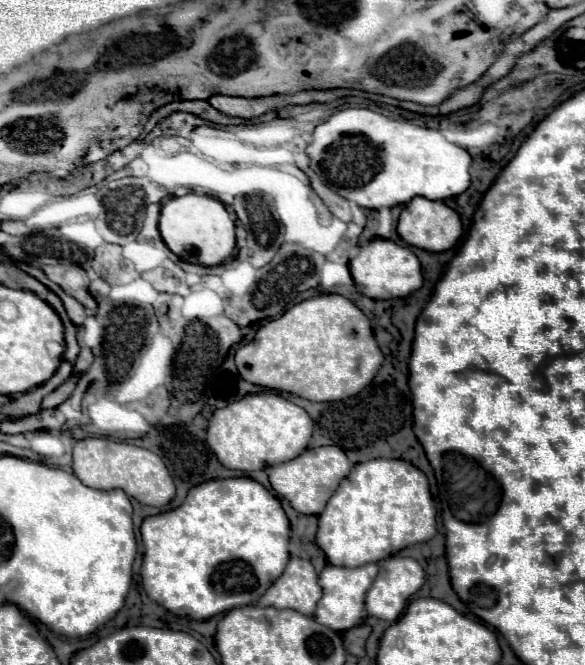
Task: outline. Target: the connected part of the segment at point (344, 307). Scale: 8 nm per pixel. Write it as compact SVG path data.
M318 294L264 324L254 340L236 352L238 374L252 384L290 392L312 402L338 402L366 388L382 366L370 320L348 298Z

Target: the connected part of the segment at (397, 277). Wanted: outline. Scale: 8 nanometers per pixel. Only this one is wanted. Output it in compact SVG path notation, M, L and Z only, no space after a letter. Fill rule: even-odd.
M376 238L360 248L360 252L350 260L350 274L360 294L374 298L374 300L404 298L416 292L418 288L422 288L424 284L422 266L416 254L406 246L400 246L392 240L382 240L382 238Z

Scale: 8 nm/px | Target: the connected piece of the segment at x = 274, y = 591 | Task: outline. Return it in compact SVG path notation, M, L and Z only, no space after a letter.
M292 558L284 574L258 600L258 606L292 608L300 614L312 616L320 596L322 588L312 562L306 558Z

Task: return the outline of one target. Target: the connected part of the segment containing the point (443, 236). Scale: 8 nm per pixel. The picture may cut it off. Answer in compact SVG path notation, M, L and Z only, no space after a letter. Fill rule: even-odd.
M418 196L404 206L396 230L400 238L410 246L416 246L428 252L444 252L444 250L450 250L462 236L462 222L460 222L460 216L444 202L432 202Z

